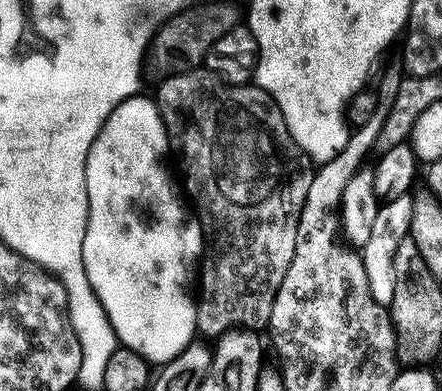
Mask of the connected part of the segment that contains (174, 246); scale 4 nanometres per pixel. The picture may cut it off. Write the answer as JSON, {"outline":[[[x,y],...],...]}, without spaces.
{"outline":[[[142,96],[127,97],[125,101],[121,101],[114,108],[112,115],[108,115],[104,127],[96,135],[96,139],[92,143],[92,147],[88,153],[88,163],[86,164],[88,227],[84,231],[82,250],[84,251],[84,271],[88,271],[88,283],[92,283],[92,291],[96,291],[96,299],[100,299],[100,303],[112,323],[114,333],[118,337],[119,342],[125,348],[139,353],[145,361],[165,363],[171,361],[176,355],[180,355],[180,351],[184,351],[184,347],[188,347],[196,337],[198,301],[196,300],[195,290],[193,293],[190,288],[193,285],[195,288],[196,274],[199,272],[200,262],[204,256],[204,234],[197,220],[190,218],[189,221],[186,218],[186,209],[182,206],[182,201],[184,202],[183,194],[180,192],[179,186],[178,189],[174,186],[174,181],[170,178],[169,171],[166,170],[166,153],[168,157],[170,141],[166,138],[166,128],[158,110],[158,102],[151,98],[149,101],[148,98]]]}

